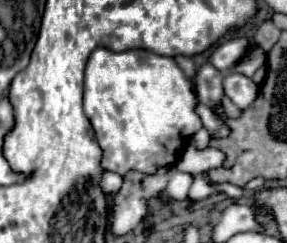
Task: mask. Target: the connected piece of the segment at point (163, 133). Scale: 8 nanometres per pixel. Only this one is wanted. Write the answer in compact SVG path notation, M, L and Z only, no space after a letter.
M97 48L85 68L85 116L103 150L101 166L117 174L127 170L153 172L157 166L175 164L183 142L201 128L195 114L197 98L191 82L173 58L149 50L113 52Z

